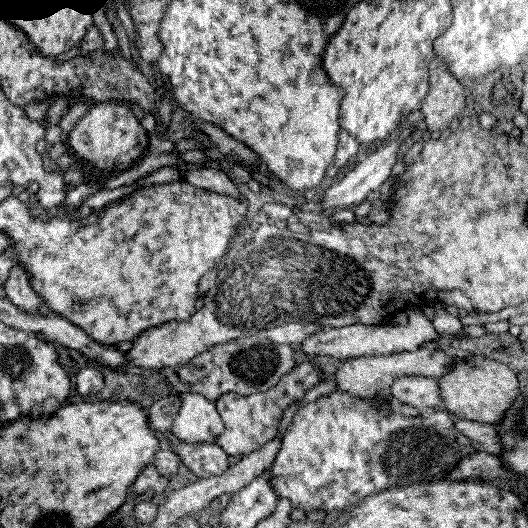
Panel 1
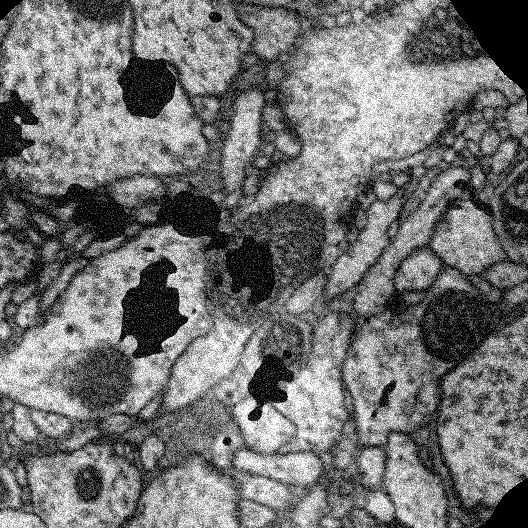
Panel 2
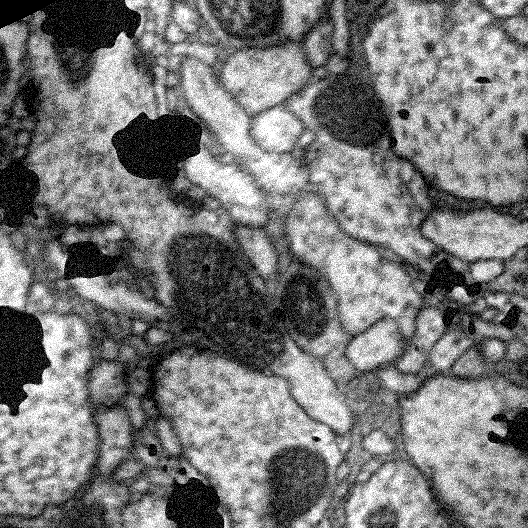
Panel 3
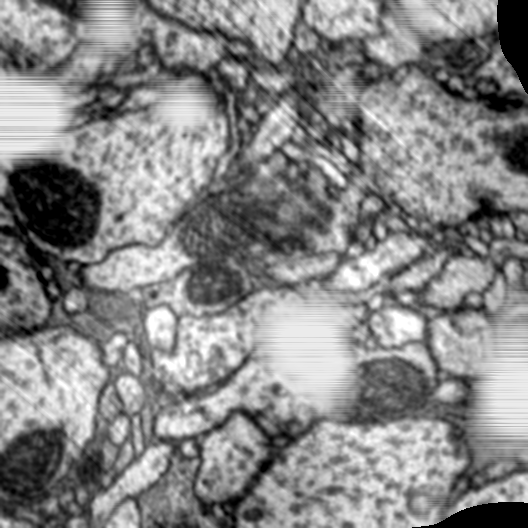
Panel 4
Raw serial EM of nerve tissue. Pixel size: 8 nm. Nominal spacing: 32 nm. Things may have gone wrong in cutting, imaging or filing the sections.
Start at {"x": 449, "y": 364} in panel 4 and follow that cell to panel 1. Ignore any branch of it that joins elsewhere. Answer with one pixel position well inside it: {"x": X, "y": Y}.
{"x": 479, "y": 389}

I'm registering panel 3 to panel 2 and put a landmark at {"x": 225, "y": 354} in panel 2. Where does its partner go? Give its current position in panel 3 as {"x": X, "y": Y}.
{"x": 309, "y": 371}

